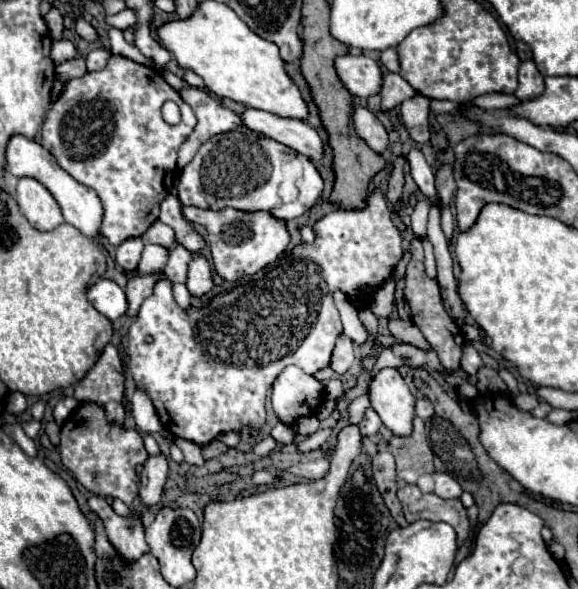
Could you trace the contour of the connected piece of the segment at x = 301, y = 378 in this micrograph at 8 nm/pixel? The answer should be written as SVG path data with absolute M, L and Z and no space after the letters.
M291 365L285 367L273 383L273 409L279 421L291 425L303 415L315 415L323 403L323 385L313 377Z

